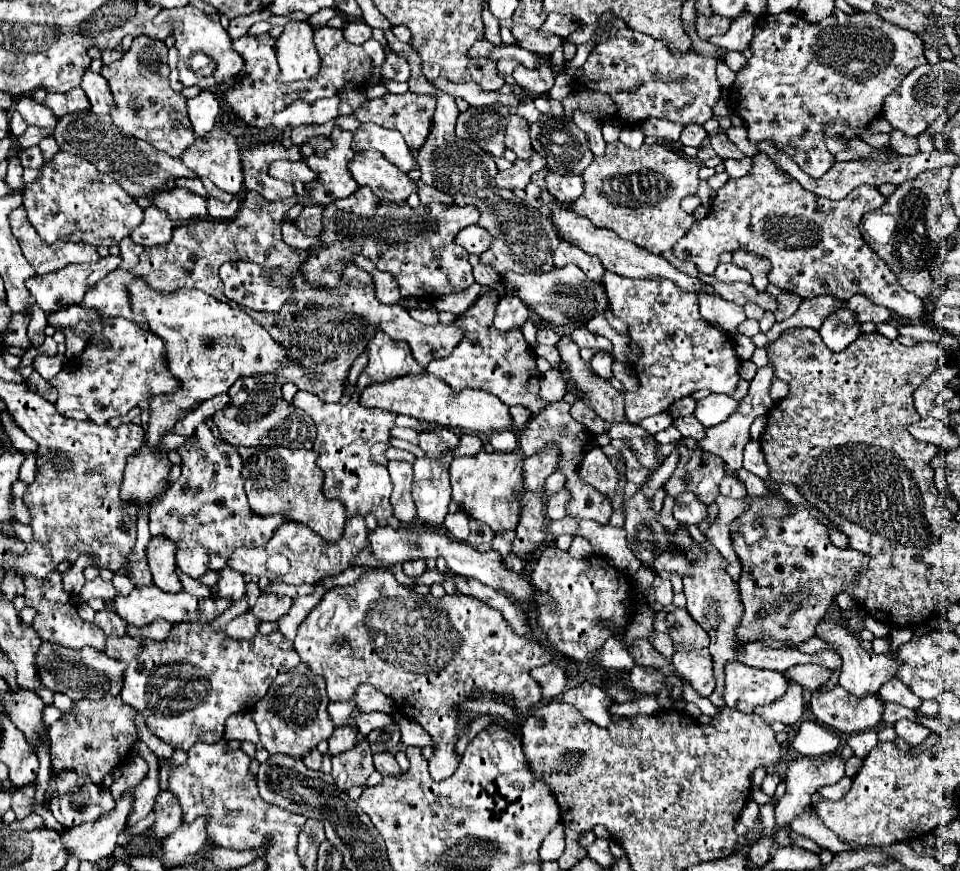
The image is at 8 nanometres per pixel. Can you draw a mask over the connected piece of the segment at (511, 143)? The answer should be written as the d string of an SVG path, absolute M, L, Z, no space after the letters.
M511 110L511 116L509 116L509 126L507 126L507 134L505 134L505 146L509 150L513 150L519 158L531 158L531 140L529 140L529 134L527 134L527 122L521 120L515 110Z

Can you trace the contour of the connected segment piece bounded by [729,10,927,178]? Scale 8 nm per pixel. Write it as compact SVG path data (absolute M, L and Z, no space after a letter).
M835 10L829 18L817 24L805 22L805 18L799 18L795 12L765 14L757 18L751 52L753 56L747 60L747 66L737 72L737 80L729 88L729 108L733 108L733 114L745 122L747 138L753 146L759 142L773 142L813 178L821 178L835 162L823 142L825 124L831 120L845 120L851 128L869 126L869 122L881 114L885 98L897 90L903 78L915 66L927 62L923 42L911 30L893 26L873 12L849 16L841 10Z

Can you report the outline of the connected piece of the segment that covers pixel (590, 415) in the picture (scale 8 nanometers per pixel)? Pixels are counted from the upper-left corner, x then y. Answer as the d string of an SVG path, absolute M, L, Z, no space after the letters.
M577 398L575 404L571 406L571 416L577 420L577 422L583 422L593 434L601 434L605 430L605 420L601 420L589 406L585 400Z

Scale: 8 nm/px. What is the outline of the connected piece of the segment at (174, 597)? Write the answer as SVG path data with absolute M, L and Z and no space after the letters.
M155 584L151 586L135 586L131 590L131 594L123 596L123 594L115 594L115 598L111 600L111 606L113 610L129 624L141 628L141 626L147 626L149 622L157 620L157 618L163 618L171 624L179 624L179 622L209 622L213 620L215 616L219 616L227 606L231 604L231 600L227 598L219 598L219 596L207 596L207 598L199 598L199 596L193 596L193 594L187 594L187 592L181 592L181 594L169 594L169 592L163 592L159 590Z

